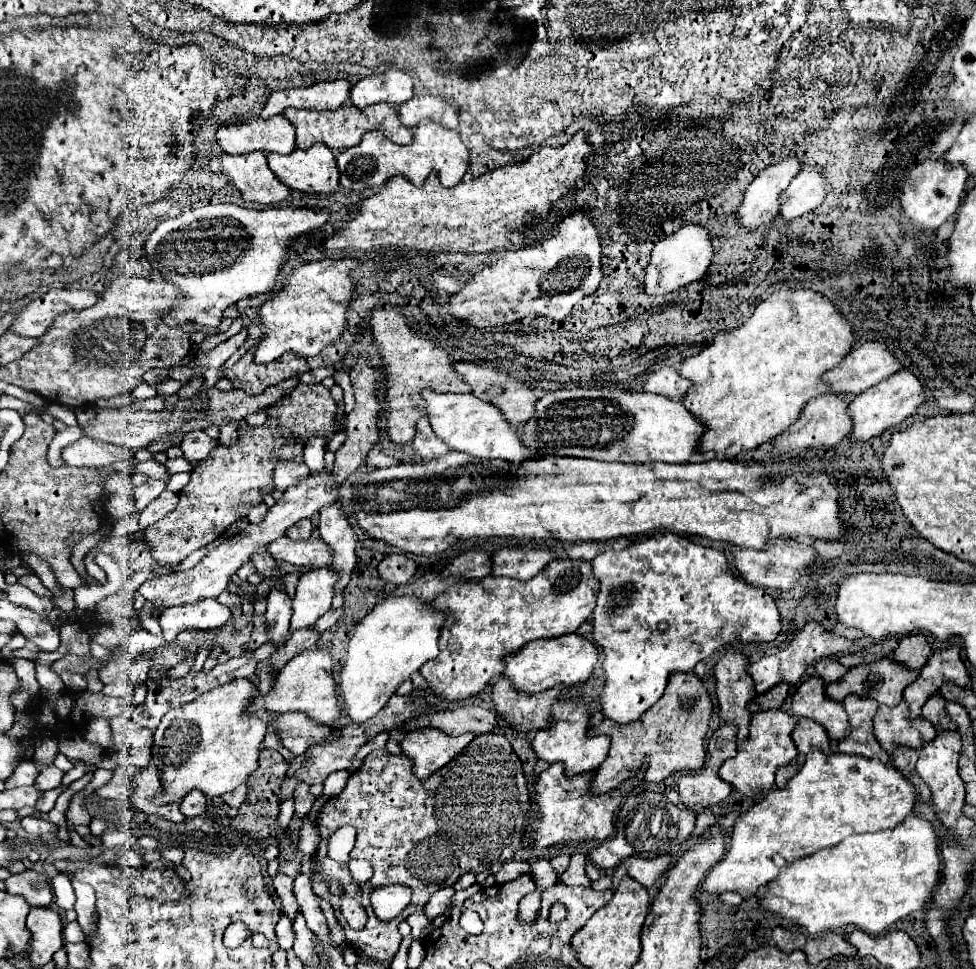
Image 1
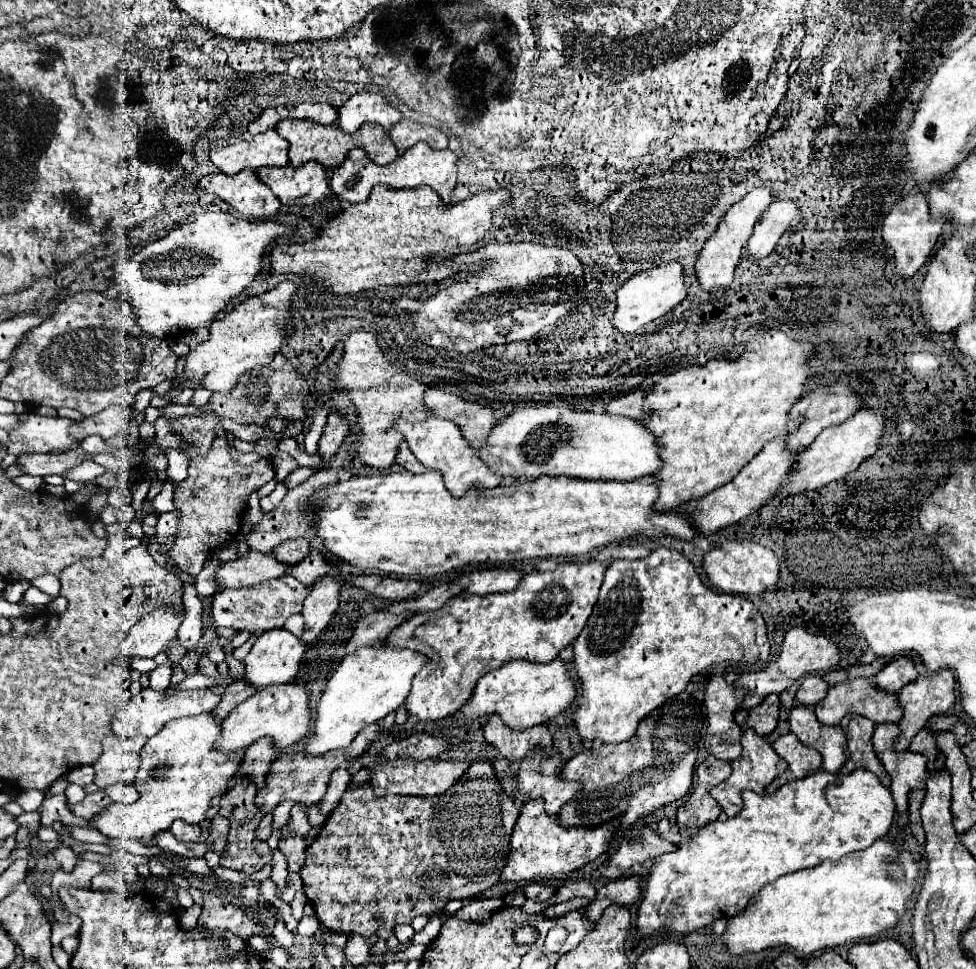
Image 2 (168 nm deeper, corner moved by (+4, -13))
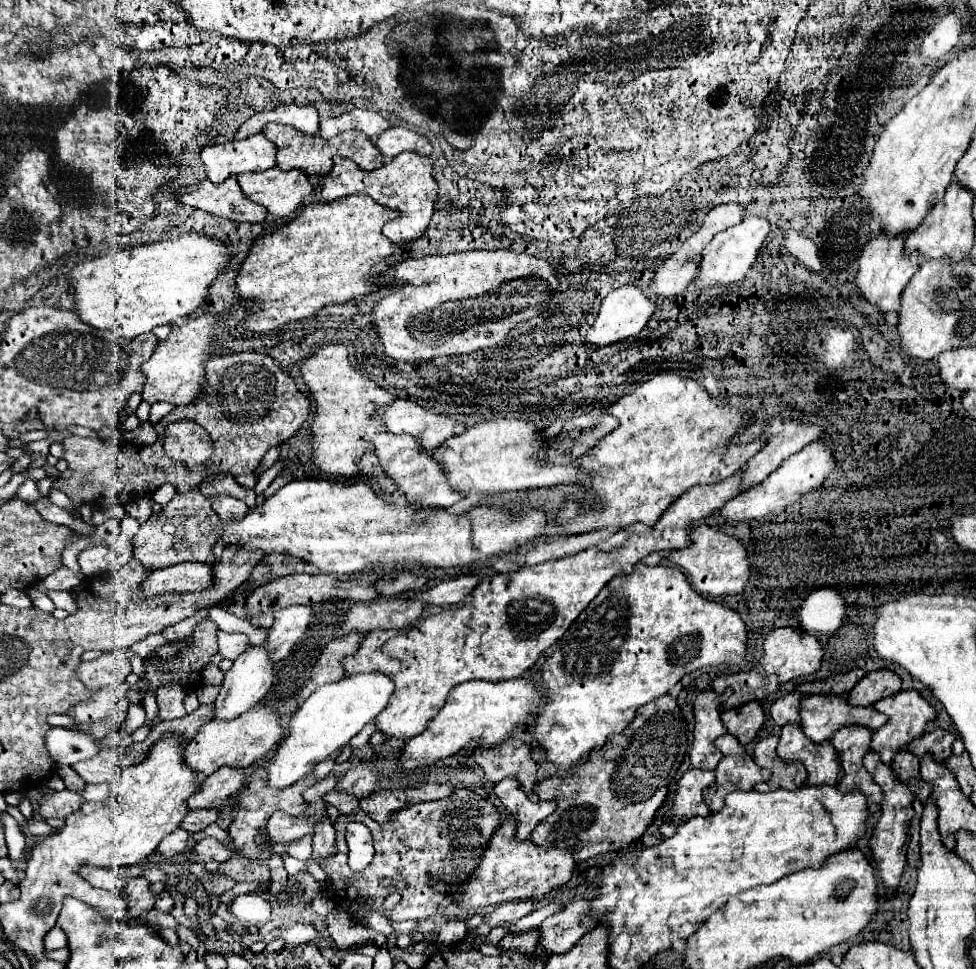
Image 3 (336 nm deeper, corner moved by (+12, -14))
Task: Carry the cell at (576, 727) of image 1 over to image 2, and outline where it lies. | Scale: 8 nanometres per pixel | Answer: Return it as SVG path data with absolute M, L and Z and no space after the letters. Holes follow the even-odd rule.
M560 755L548 757L548 761L540 761L540 757L526 757L518 771L518 789L528 799L542 799L548 815L556 815L564 803L568 803L578 791L580 783L560 779Z

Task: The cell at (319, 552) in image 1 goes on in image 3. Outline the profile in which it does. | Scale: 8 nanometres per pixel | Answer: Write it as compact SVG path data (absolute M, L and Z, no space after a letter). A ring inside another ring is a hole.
M186 562L164 570L154 570L142 584L142 596L156 596L168 590L196 592L212 586L212 564Z

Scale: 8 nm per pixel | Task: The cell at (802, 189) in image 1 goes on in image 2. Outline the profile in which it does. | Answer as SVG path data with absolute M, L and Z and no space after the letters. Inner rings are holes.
M774 201L768 207L754 227L752 237L744 245L742 257L746 259L764 259L772 253L778 239L788 231L800 217L800 207L796 201Z

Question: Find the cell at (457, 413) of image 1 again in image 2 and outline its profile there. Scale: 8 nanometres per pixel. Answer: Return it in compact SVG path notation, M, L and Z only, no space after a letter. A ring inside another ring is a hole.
M428 417L426 421L420 423L406 423L406 425L396 425L396 431L404 435L404 441L408 443L408 449L414 453L414 457L432 471L440 471L448 491L454 497L464 497L466 491L470 489L492 489L498 487L498 483L502 481L502 477L492 477L492 473L488 473L488 469L484 469L484 465L480 465L480 457L476 457L476 449L472 445L468 445L468 441L464 441L458 425L452 425L452 421L442 421L442 419L434 419Z

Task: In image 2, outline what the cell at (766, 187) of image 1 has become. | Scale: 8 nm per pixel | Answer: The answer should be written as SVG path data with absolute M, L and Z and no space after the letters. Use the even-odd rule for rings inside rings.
M754 189L750 191L744 199L740 199L738 203L734 203L726 215L720 219L718 229L710 235L710 239L704 243L702 251L698 253L698 259L694 263L694 271L698 277L698 283L704 291L712 291L716 287L726 287L732 283L734 279L734 269L740 261L742 255L742 245L744 241L748 241L748 237L752 235L752 229L760 217L760 213L764 213L764 209L774 201L770 189Z

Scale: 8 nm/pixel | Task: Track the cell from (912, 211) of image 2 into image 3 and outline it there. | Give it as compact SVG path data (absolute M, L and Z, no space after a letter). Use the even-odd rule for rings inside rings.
M878 234L864 246L862 256L860 256L860 270L858 270L858 276L856 276L856 284L862 292L862 296L870 304L878 306L882 312L898 310L900 294L918 270L920 252L906 254L904 252L904 238L906 238L904 234L896 234L894 238L888 238L886 234Z

